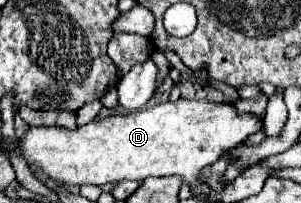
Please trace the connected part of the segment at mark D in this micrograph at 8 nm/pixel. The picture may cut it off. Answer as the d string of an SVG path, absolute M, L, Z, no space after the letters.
M178 100L126 116L94 120L76 130L60 126L28 128L18 146L28 162L42 168L46 176L64 186L144 180L148 176L173 174L192 186L198 170L214 164L226 150L240 146L248 136L260 132L262 122L264 120L256 114L240 114L232 102Z

